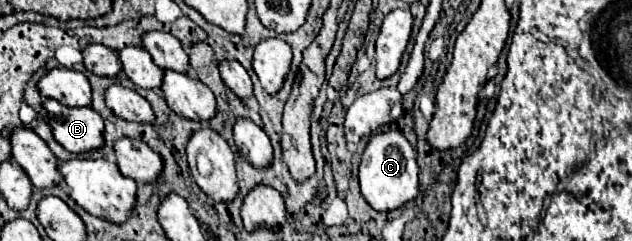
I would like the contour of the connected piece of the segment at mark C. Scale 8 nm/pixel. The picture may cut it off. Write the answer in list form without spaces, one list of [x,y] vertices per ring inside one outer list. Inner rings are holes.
[[[400,130],[372,134],[360,162],[360,192],[374,210],[396,210],[418,196],[418,164],[416,152]]]

